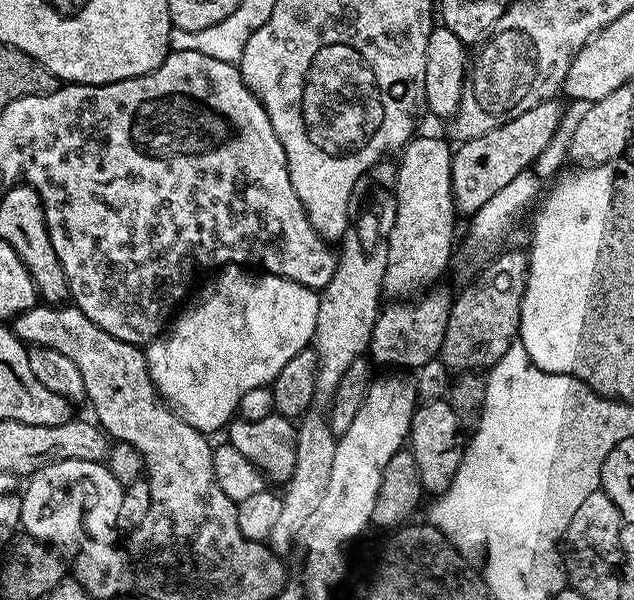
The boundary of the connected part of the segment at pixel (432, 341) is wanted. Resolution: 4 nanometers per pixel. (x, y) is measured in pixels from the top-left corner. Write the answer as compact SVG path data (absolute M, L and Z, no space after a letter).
M429 288L415 299L388 303L381 308L380 314L376 317L374 331L371 332L371 343L368 345L369 358L377 366L380 364L388 365L384 367L395 367L400 371L419 371L439 354L446 335L453 294L436 288Z

